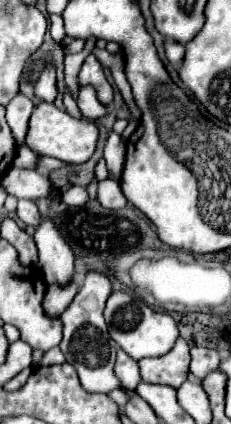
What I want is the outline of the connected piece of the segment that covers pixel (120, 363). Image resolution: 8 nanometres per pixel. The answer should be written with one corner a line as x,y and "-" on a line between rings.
118,350
114,372
120,378
120,382
124,384
124,388
128,388
128,390
134,390
136,384
140,384
140,380
142,380
140,374
138,374
136,360
132,360
124,350

